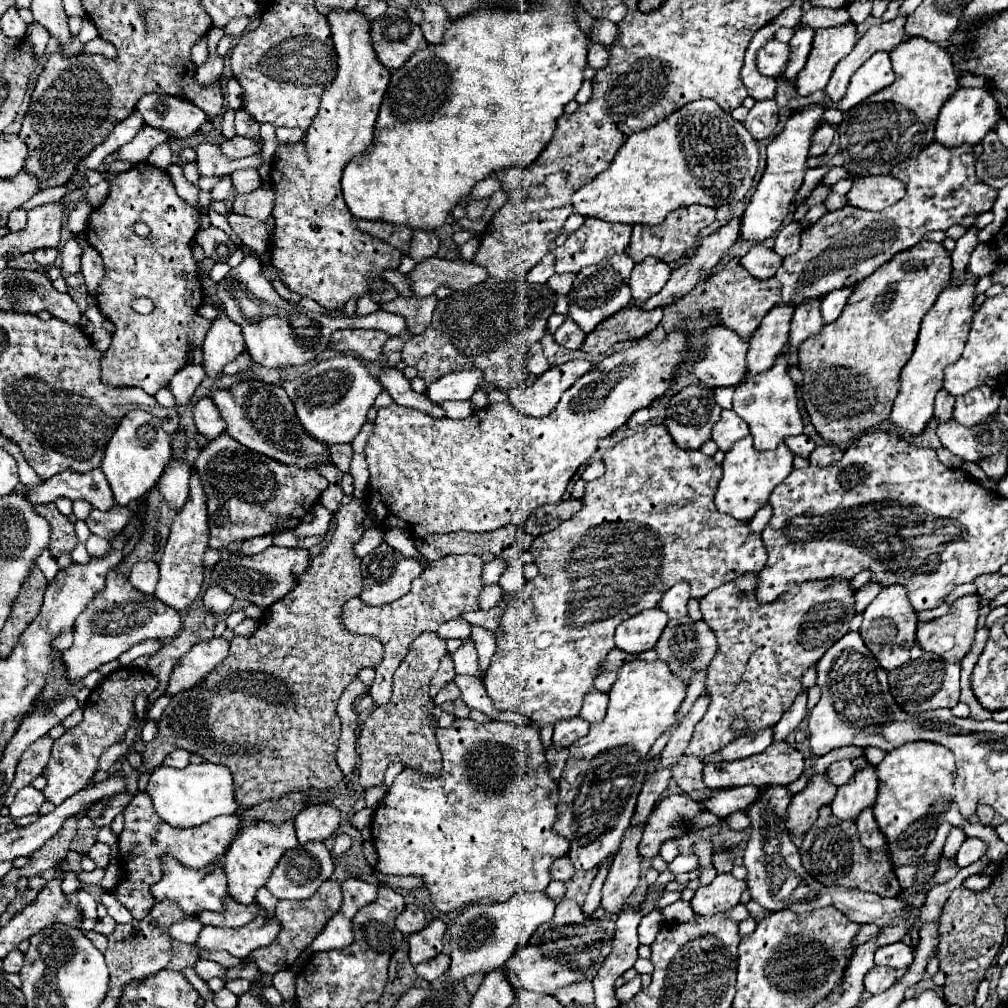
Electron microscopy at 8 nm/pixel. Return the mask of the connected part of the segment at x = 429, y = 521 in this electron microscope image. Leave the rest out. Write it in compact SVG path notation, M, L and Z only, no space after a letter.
M676 330L676 332L670 332L664 340L648 340L648 338L644 338L636 346L630 346L630 348L624 348L620 352L614 352L614 354L606 356L600 364L594 366L594 370L586 372L578 382L574 382L562 394L560 402L550 412L550 416L544 416L544 418L526 416L526 414L518 412L510 402L498 402L498 404L474 410L472 416L462 418L462 420L434 418L434 416L430 416L426 412L420 412L420 410L414 410L414 408L404 408L404 406L398 406L398 404L390 404L386 408L380 408L378 416L374 420L376 430L368 438L366 448L364 448L366 462L368 462L368 468L370 468L370 482L368 482L368 492L366 492L366 504L368 504L368 514L374 516L374 526L380 528L382 532L398 528L398 530L402 530L404 534L408 534L414 540L424 540L424 538L428 538L432 534L450 534L450 532L492 532L492 530L498 530L498 528L502 528L506 524L524 526L528 516L536 508L540 508L544 504L550 504L550 502L558 502L562 498L562 494L566 492L566 486L568 486L570 478L574 476L574 472L596 452L600 438L608 438L614 430L618 430L630 418L630 414L634 410L650 406L652 400L660 398L668 390L668 382L670 382L672 374L676 372L678 364L682 364L686 360L686 358L682 358L684 348L686 348L686 338L684 338L682 330Z

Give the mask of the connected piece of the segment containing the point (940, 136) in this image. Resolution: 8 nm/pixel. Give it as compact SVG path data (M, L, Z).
M958 88L950 100L942 106L938 120L936 120L936 130L934 130L934 138L936 142L940 142L946 148L952 146L962 146L962 144L978 144L986 132L992 130L992 126L1002 118L998 104L994 100L994 96L990 94L988 88Z

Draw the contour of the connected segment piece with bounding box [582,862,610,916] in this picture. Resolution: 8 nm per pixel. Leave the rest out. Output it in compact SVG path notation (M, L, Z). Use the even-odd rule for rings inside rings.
M606 862L606 864L600 866L600 870L596 870L594 882L590 884L590 892L588 892L586 902L584 902L584 906L582 906L582 910L584 910L586 916L590 916L590 914L600 906L600 890L602 890L602 884L604 884L604 880L606 880L608 868L610 868L610 864Z

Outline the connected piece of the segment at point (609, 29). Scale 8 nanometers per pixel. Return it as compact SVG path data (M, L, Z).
M598 22L594 24L594 32L590 34L590 38L602 46L612 46L618 40L618 26L614 22Z

